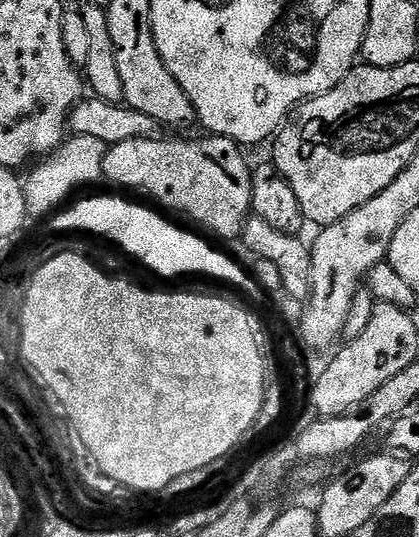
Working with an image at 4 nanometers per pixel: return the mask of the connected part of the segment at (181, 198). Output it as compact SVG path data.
M154 136L152 138L136 138L135 140L123 140L123 144L115 144L108 147L103 160L103 175L106 179L129 188L143 190L150 194L157 201L162 202L171 210L179 210L183 214L187 214L201 225L206 226L213 234L218 234L221 238L240 239L241 231L245 229L246 222L251 217L253 205L251 204L251 180L253 179L253 171L250 163L245 163L242 147L238 143L231 141L229 138L219 138L216 136L204 136L205 138L193 138L188 142L185 136L169 136L173 138L161 138L162 136Z

